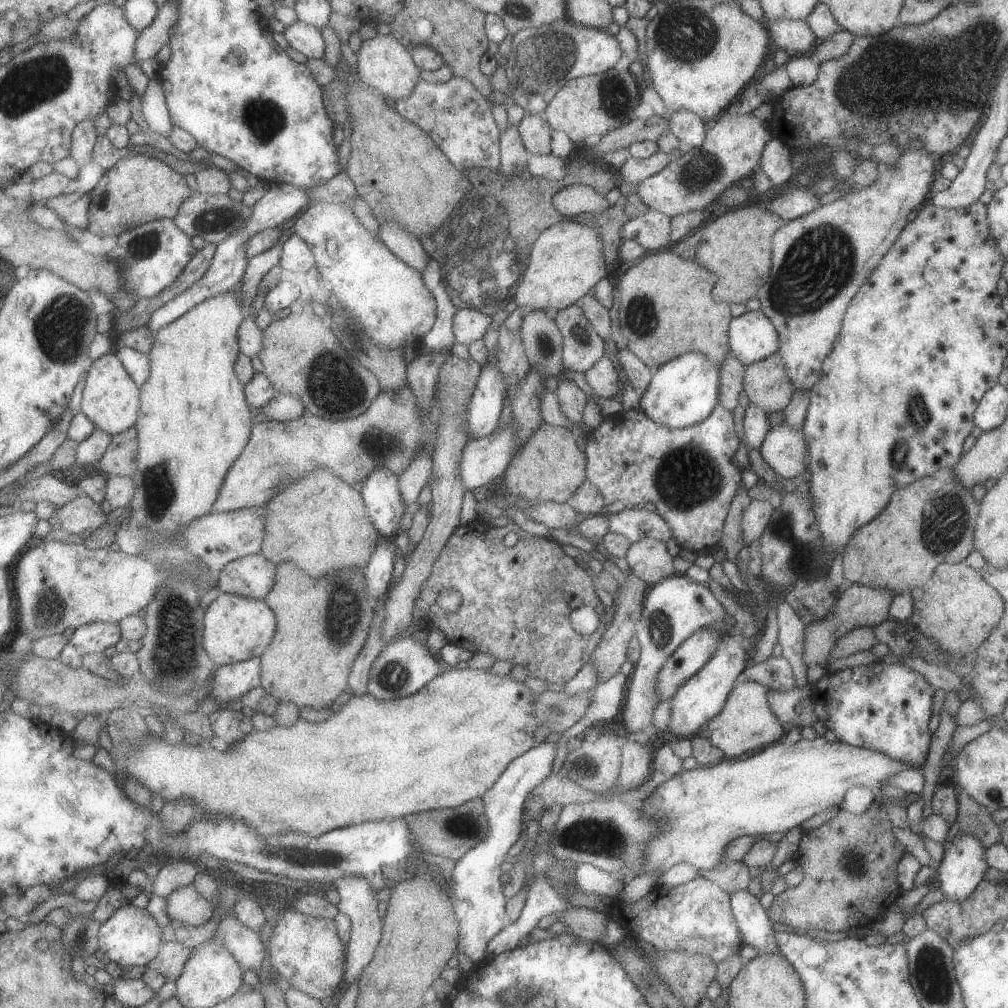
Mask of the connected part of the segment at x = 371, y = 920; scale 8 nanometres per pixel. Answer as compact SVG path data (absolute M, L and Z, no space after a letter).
M362 876L359 879L348 877L331 884L340 894L340 903L337 905L340 913L349 916L352 923L350 944L347 946L348 963L344 975L344 986L349 986L350 983L360 982L365 968L368 968L374 960L384 932L383 920L381 914L379 914L379 908L377 908L379 902L377 902L376 893L372 890L370 883Z

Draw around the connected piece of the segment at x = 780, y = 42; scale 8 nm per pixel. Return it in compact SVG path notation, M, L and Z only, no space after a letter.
M766 20L764 25L771 42L789 55L809 54L817 44L815 36L801 20Z

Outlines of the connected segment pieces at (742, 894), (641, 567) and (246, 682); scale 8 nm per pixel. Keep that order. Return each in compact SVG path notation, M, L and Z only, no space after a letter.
M739 890L730 895L730 910L735 920L742 946L755 948L758 954L778 954L772 922L767 917L757 897L747 890Z
M647 538L631 543L624 558L630 572L651 586L675 574L672 557L665 543Z
M257 656L247 661L216 669L211 696L222 703L239 699L262 686L263 660Z

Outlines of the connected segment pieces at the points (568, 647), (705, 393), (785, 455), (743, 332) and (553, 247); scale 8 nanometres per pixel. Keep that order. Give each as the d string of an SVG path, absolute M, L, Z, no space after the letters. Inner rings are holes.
M478 520L459 526L443 553L438 557L432 569L432 576L420 591L414 609L414 620L427 631L443 633L449 643L457 643L471 653L484 653L495 657L495 661L509 661L524 667L529 677L542 679L547 683L567 685L589 662L592 651L605 635L605 604L597 596L599 585L594 573L587 567L584 558L571 558L565 554L556 541L540 538L524 532L517 524L510 523L496 528ZM456 589L464 597L462 608L454 614L447 614L436 600L441 590ZM589 606L601 618L601 624L593 635L581 636L571 625L571 614L575 608Z
M682 353L653 370L649 385L640 398L639 409L651 420L671 429L699 424L718 406L719 371L719 366L702 353Z
M783 424L773 426L765 434L758 449L767 466L783 480L790 481L806 474L803 465L803 454L806 448L795 434L798 430L800 429L791 429Z
M746 312L729 322L728 346L732 356L745 366L774 354L778 337L761 312Z
M566 219L543 231L536 240L528 266L521 275L523 279L514 298L516 305L521 308L527 307L532 311L544 311L552 308L559 312L578 304L579 300L592 291L595 285L600 283L601 278L607 274L605 262L601 258L602 242L597 240L598 235L597 223L588 226Z

